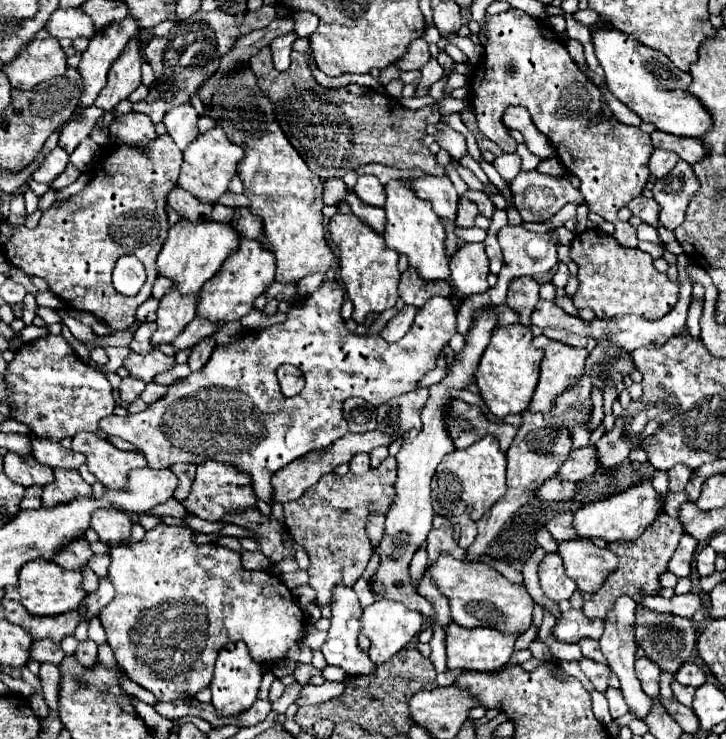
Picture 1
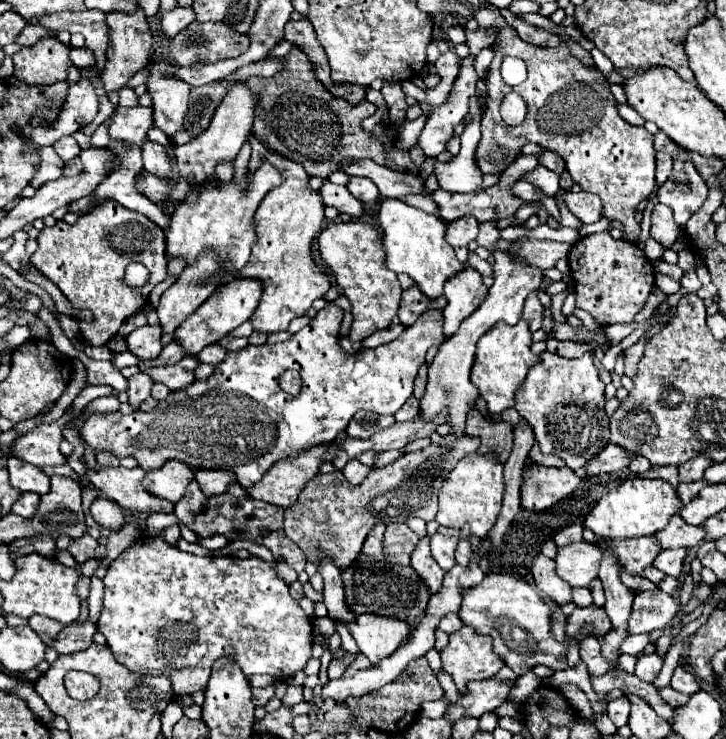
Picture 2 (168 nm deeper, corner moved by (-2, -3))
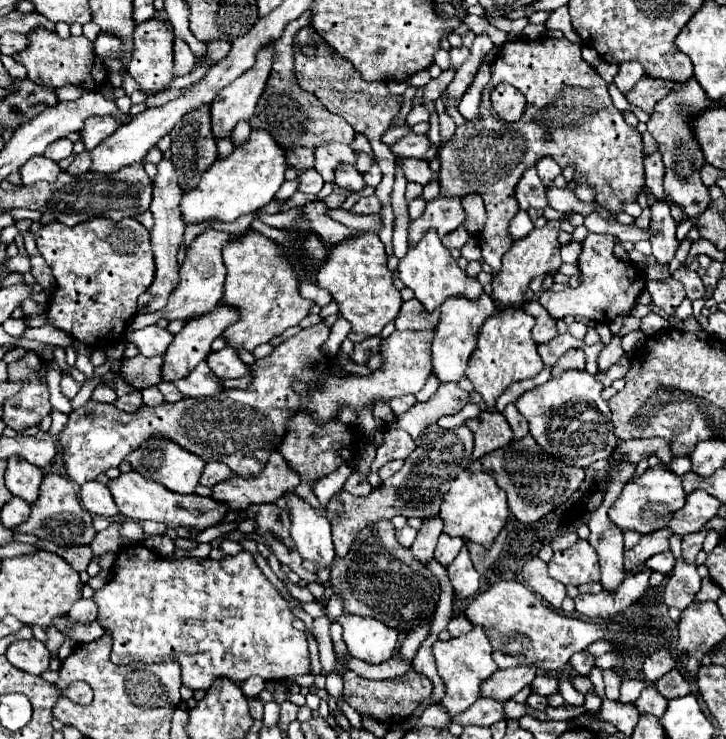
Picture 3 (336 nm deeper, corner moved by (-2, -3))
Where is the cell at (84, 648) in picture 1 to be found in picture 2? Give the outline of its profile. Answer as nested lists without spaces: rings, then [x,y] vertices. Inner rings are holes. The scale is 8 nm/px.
[[[90,620],[84,622],[72,622],[68,624],[52,642],[52,648],[60,654],[72,654],[86,650],[92,644],[92,636],[96,632],[96,626]]]

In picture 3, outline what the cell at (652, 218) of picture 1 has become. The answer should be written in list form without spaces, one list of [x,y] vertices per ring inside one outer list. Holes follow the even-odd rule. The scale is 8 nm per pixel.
[[[654,202],[650,206],[652,220],[650,220],[650,244],[652,254],[656,256],[658,264],[646,268],[646,278],[650,280],[662,280],[668,278],[668,264],[674,258],[678,250],[678,238],[676,238],[676,222],[670,214],[670,204],[666,202]]]

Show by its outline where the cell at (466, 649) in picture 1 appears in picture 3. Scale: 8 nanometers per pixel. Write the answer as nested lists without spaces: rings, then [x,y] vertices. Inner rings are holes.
[[[474,626],[468,634],[452,638],[448,642],[438,640],[432,650],[434,650],[438,674],[446,684],[446,694],[444,694],[442,706],[450,712],[450,716],[454,716],[454,714],[466,710],[468,706],[472,706],[480,698],[480,684],[498,670],[496,662],[492,660],[492,646],[490,646],[482,626]]]

